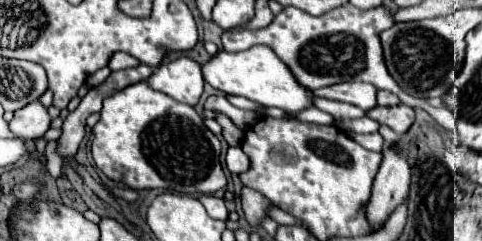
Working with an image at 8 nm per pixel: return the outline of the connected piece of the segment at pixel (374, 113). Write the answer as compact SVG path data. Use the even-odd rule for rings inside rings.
M394 105L394 107L374 107L366 111L366 115L378 123L392 127L398 135L404 135L410 125L414 123L414 109L408 105Z

